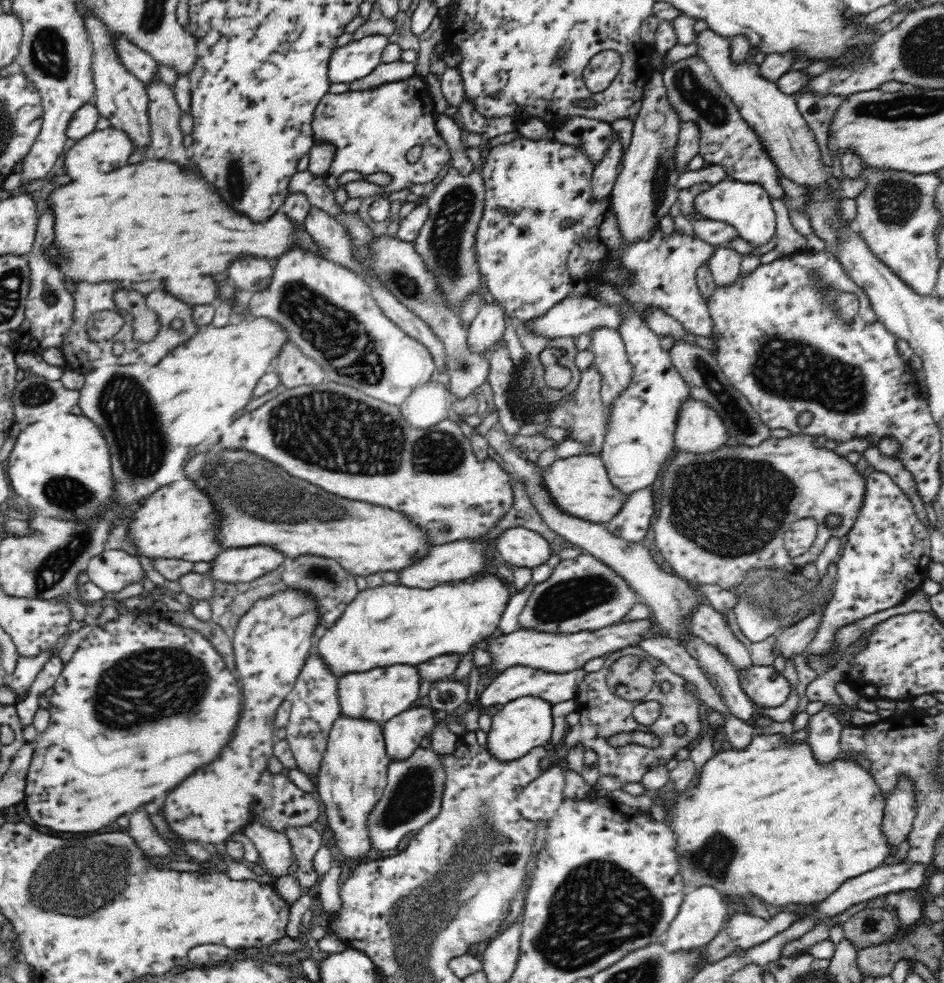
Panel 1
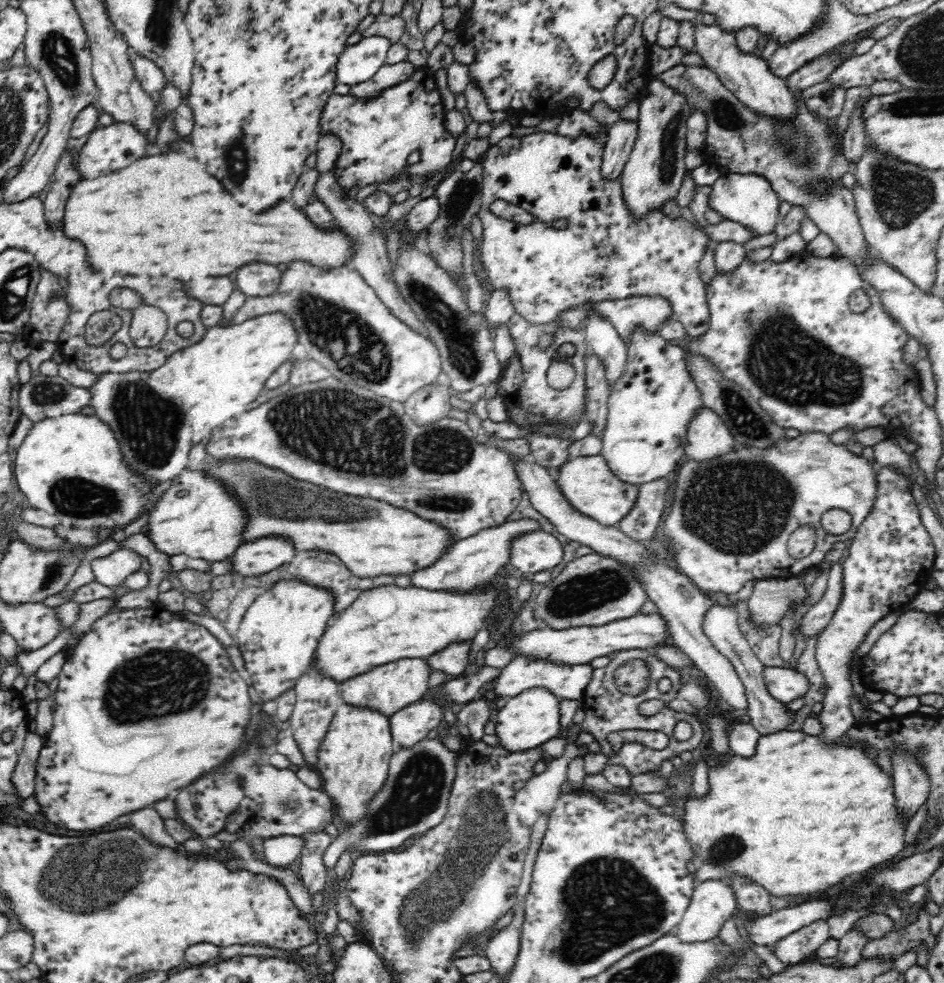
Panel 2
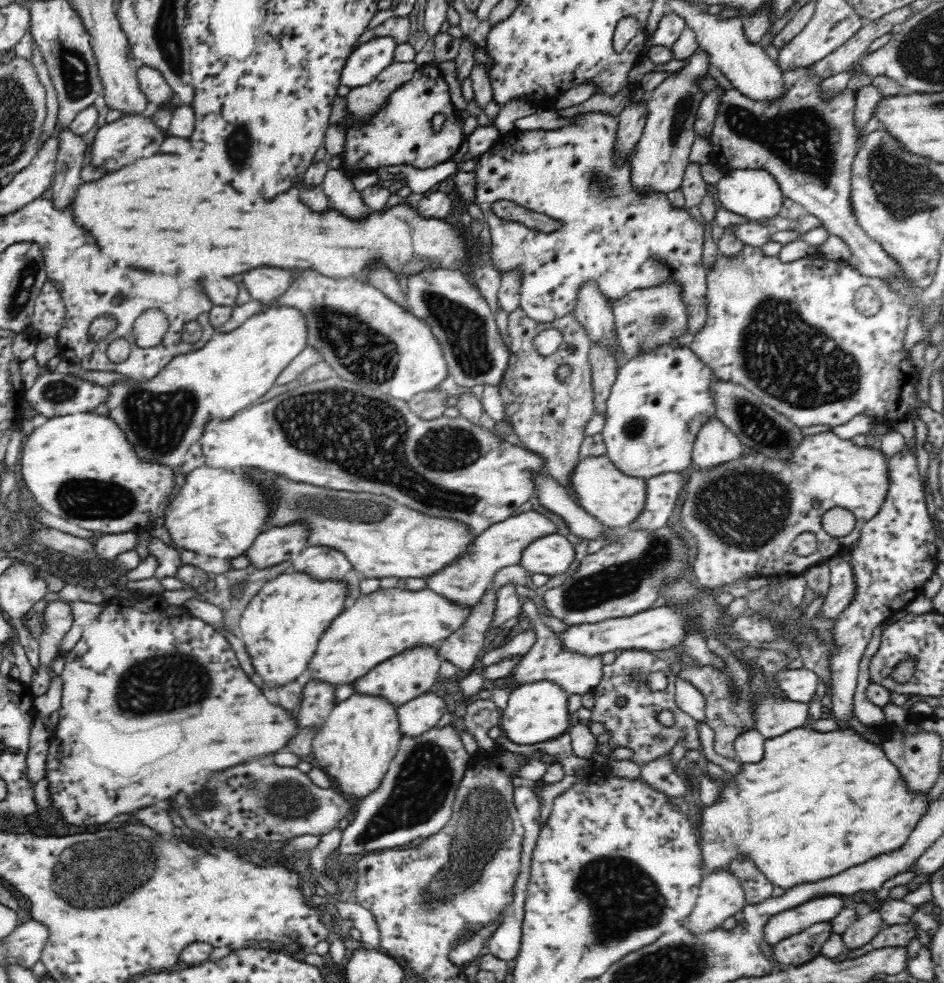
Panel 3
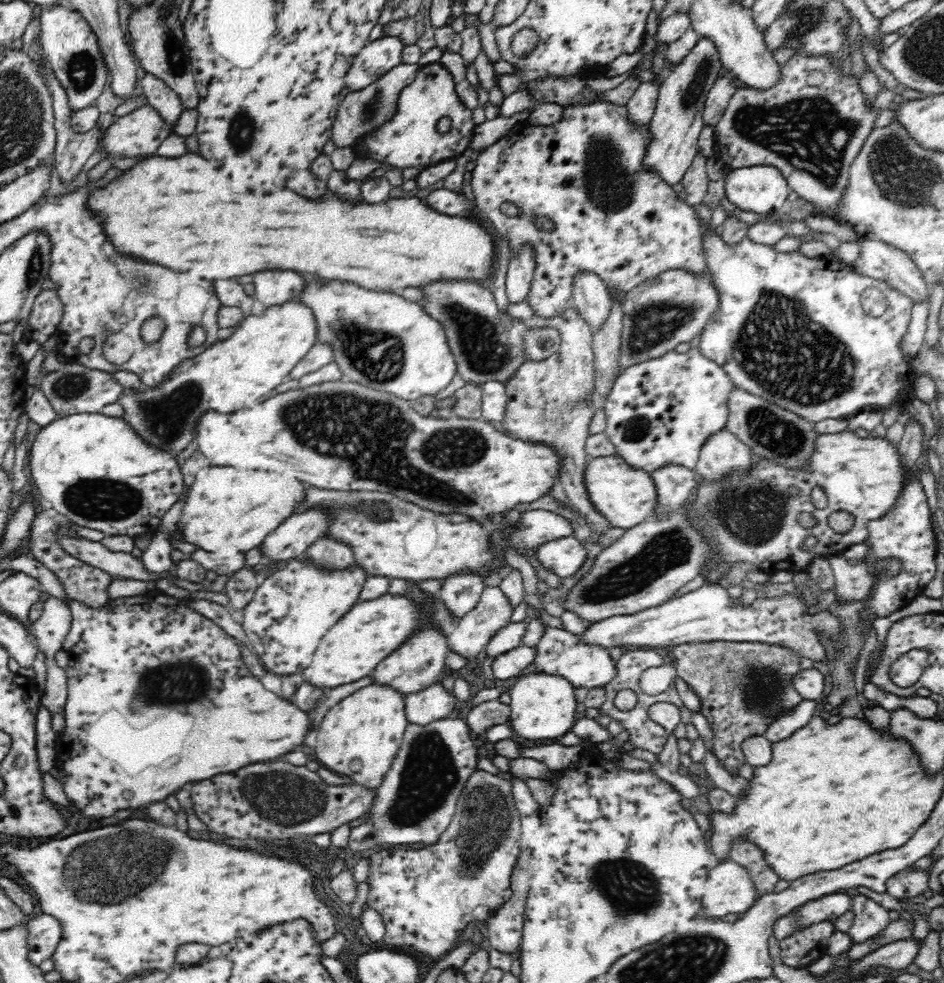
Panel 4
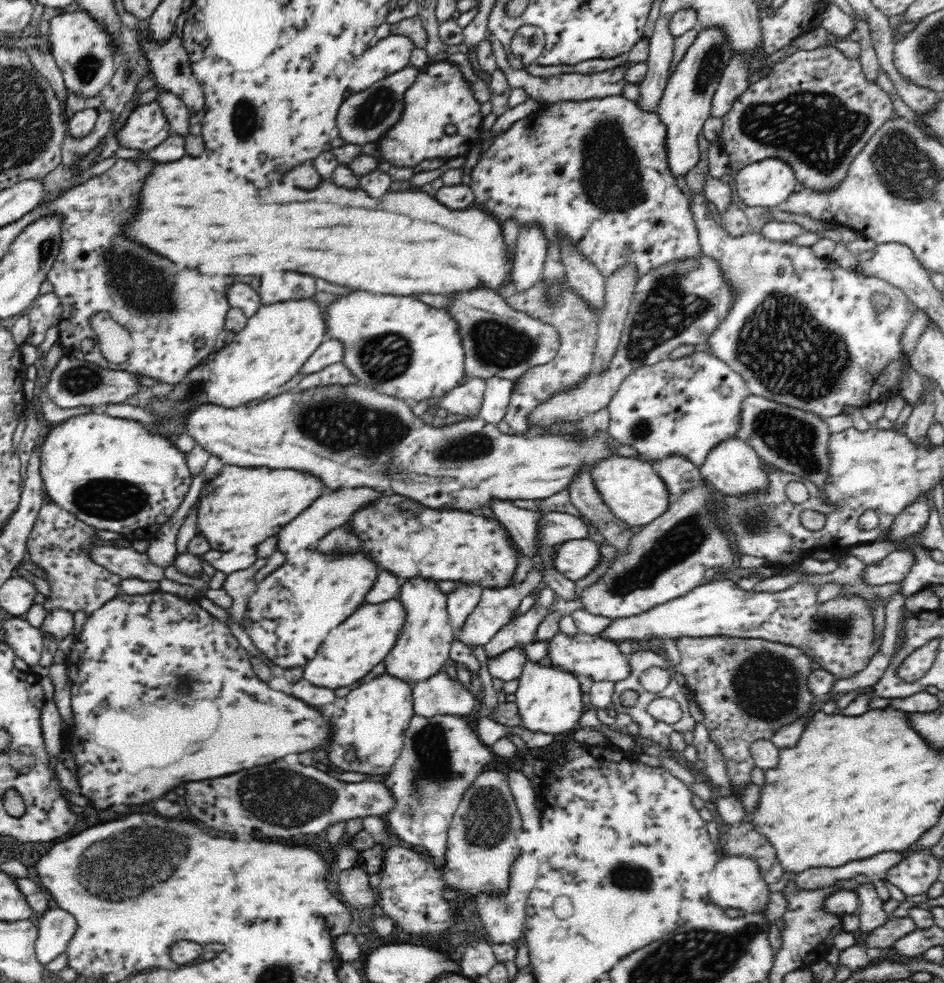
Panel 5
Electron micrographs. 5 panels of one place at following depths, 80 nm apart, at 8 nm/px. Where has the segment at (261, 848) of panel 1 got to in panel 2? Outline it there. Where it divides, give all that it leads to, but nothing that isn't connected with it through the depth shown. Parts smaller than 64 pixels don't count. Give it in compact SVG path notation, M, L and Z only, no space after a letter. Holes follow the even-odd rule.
M282 834L262 840L264 862L279 868L288 867L298 856L302 848L302 837Z

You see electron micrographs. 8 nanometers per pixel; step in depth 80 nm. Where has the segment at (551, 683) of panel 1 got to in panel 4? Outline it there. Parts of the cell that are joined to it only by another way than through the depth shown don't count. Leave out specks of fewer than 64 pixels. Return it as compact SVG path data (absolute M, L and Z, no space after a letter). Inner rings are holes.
M543 624L543 634L540 642L534 646L536 656L532 658L530 666L532 673L550 673L550 675L562 676L572 687L591 688L602 687L610 682L616 674L615 662L610 658L608 649L600 646L588 645L578 641L578 637L562 629L548 627Z

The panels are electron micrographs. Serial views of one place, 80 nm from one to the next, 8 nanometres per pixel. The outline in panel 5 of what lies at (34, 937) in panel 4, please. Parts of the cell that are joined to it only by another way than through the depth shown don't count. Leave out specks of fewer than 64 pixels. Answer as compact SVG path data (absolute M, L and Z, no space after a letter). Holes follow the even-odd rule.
M51 909L33 919L38 929L34 953L45 966L66 950L66 944L74 934L74 916L62 909Z

